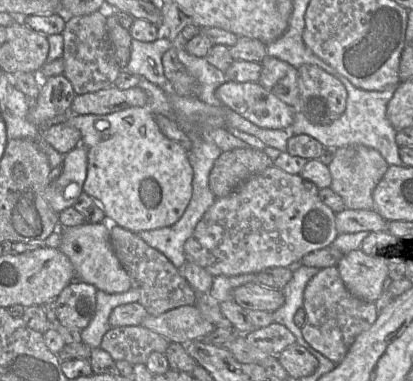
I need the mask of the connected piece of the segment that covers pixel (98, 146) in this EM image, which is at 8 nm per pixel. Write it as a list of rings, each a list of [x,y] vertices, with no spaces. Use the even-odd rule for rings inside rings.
[[[131,107],[105,115],[80,115],[69,113],[67,114],[67,119],[64,123],[70,124],[81,132],[81,143],[87,148],[88,165],[86,179],[83,184],[83,191],[93,197],[101,205],[106,217],[110,221],[137,234],[145,230],[171,226],[181,218],[192,196],[193,169],[188,160],[188,152],[178,143],[168,139],[161,132],[154,119],[154,115],[146,107]]]

